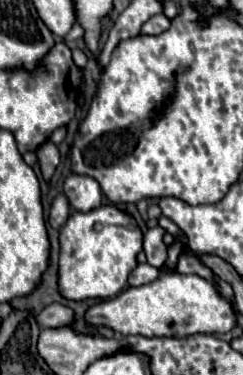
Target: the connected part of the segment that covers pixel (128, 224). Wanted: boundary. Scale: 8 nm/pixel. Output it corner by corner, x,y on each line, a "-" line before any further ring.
101,205
89,213
73,213
59,233
59,289
67,299
111,299
127,287
129,273
137,267
137,255
143,249
143,233
137,221
115,205

